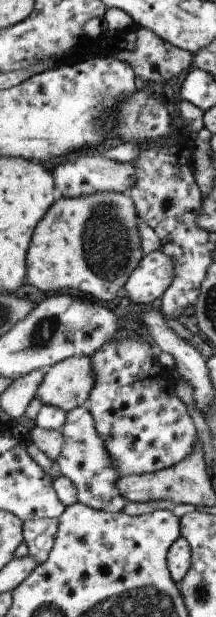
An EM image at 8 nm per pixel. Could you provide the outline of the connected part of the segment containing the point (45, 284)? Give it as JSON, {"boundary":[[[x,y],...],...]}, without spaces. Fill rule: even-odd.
{"boundary":[[[96,192],[79,198],[59,196],[36,226],[27,255],[28,282],[47,296],[76,291],[76,295],[110,306],[145,256],[140,221],[129,193]]]}

